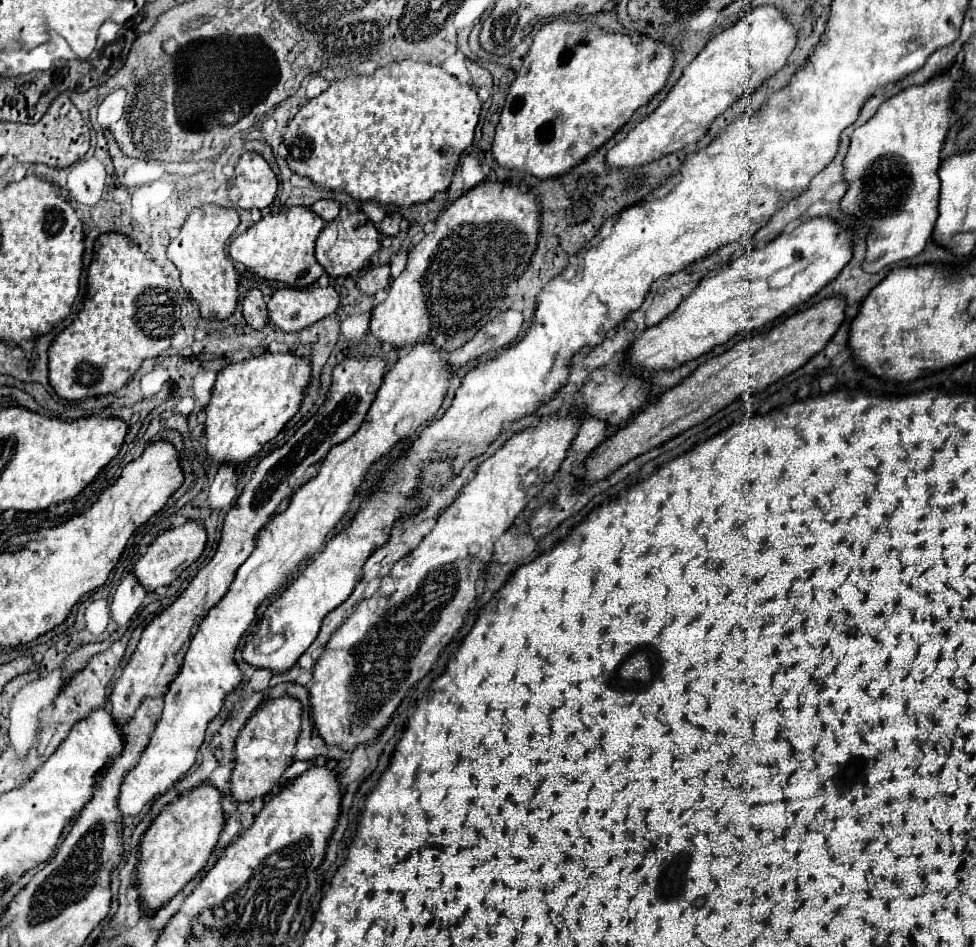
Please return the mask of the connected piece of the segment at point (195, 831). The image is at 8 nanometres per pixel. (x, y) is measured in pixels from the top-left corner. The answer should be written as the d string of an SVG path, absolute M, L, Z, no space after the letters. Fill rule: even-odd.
M199 784L197 788L181 794L175 802L167 804L163 812L151 822L139 846L139 866L137 866L137 886L141 890L143 910L159 910L177 892L185 888L189 880L201 872L213 848L217 846L219 834L225 828L225 814L221 806L223 794L213 784Z

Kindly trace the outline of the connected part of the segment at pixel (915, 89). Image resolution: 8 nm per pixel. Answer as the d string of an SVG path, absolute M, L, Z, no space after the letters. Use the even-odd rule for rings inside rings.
M945 74L921 86L911 86L885 100L877 114L851 134L851 146L843 160L849 190L841 208L871 226L865 272L873 274L887 264L917 256L933 234L939 216L939 154L953 120L949 94L957 90L957 82Z

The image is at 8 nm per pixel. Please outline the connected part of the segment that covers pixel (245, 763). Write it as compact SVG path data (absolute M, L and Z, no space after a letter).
M283 694L279 698L267 698L249 716L235 744L237 766L231 776L231 784L233 784L231 796L237 802L255 800L259 796L269 794L273 784L277 784L281 774L291 766L297 736L301 732L301 712L303 712L301 702L291 694Z

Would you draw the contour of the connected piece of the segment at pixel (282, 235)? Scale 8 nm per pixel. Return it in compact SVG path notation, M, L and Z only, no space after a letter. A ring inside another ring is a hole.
M293 206L285 212L279 212L277 216L263 216L245 234L233 238L229 256L263 280L283 282L295 288L309 288L325 272L315 260L315 240L321 234L323 224L325 222L313 214L311 208L303 206Z

